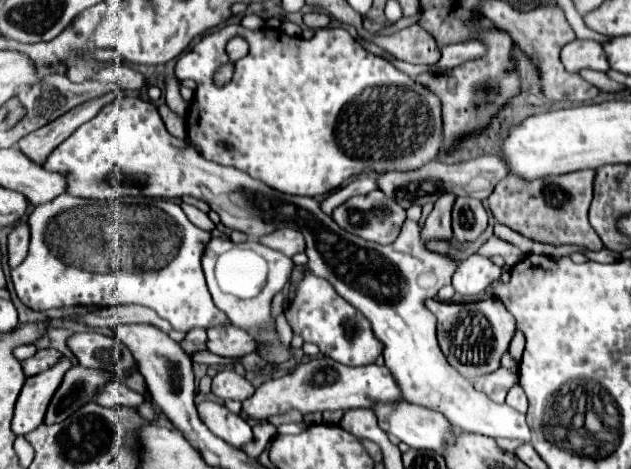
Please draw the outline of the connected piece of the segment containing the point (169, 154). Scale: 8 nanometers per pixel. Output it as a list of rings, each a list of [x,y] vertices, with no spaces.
[[[117,98],[107,104],[95,118],[61,142],[47,156],[43,168],[65,174],[67,192],[81,198],[153,196],[173,200],[195,196],[207,202],[227,228],[245,232],[249,238],[277,230],[279,226],[271,216],[285,220],[285,226],[297,228],[307,238],[311,270],[327,278],[337,294],[371,322],[373,334],[385,346],[385,366],[395,376],[407,402],[441,412],[463,432],[521,442],[531,440],[525,414],[507,404],[495,404],[483,392],[477,392],[473,384],[459,376],[445,360],[435,338],[435,316],[425,306],[425,300],[437,296],[439,288],[451,284],[457,262],[429,252],[421,242],[421,226],[417,222],[407,218],[399,238],[387,246],[343,232],[331,216],[323,214],[317,200],[275,192],[237,168],[205,160],[191,144],[173,138],[165,130],[157,108],[141,98]]]

